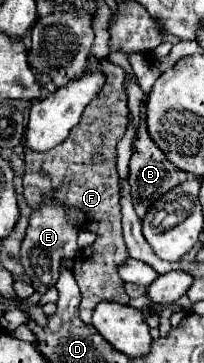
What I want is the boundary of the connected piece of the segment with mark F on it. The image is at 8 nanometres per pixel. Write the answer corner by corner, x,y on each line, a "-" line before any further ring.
108,59
100,61
100,71
106,83
98,95
86,105
80,123
70,131
68,139
50,151
38,153
26,149
26,173
24,173
24,197
34,209
42,203
42,197
54,197
68,207
68,217
80,229
92,229
98,233
94,245
80,249
74,257
72,273
82,293
80,319
90,325
94,307
102,301
114,301
128,305
130,297
124,291
122,279
116,275
116,267
126,261
126,245
120,225
120,193
116,173
116,145
128,125
128,99
124,91
124,69

